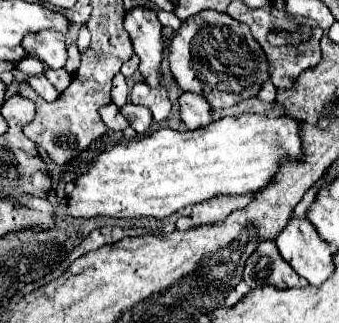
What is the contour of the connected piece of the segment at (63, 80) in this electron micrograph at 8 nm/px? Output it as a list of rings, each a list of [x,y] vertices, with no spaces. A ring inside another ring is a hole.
[[[46,70],[44,76],[54,84],[58,92],[64,92],[72,82],[72,74],[68,74],[66,70]]]

